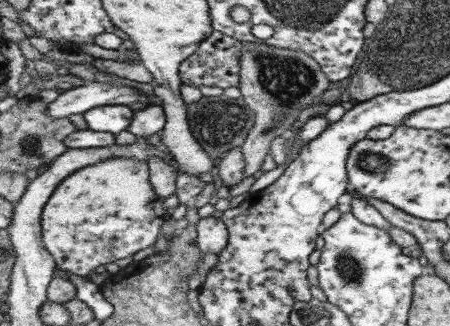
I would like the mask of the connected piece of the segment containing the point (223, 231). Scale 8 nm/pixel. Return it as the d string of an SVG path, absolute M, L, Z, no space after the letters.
M212 215L200 218L196 223L198 238L197 244L201 251L212 253L219 256L229 241L229 230L226 223L220 218L214 218Z

